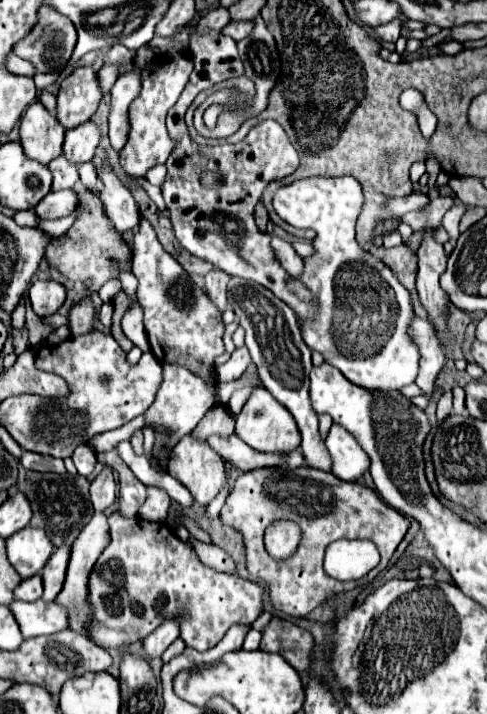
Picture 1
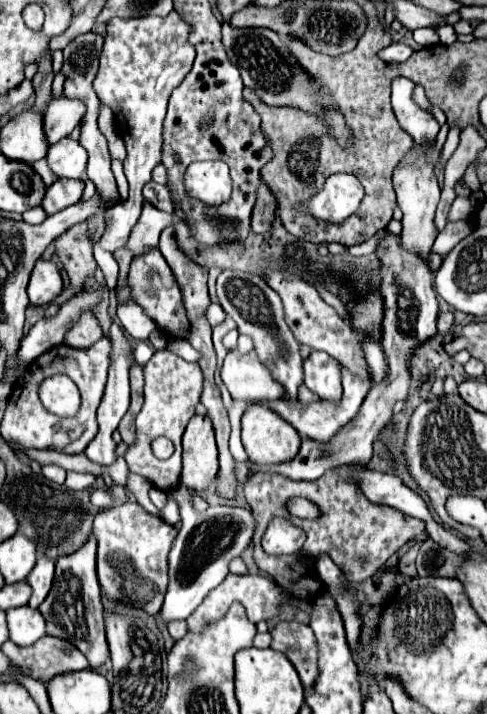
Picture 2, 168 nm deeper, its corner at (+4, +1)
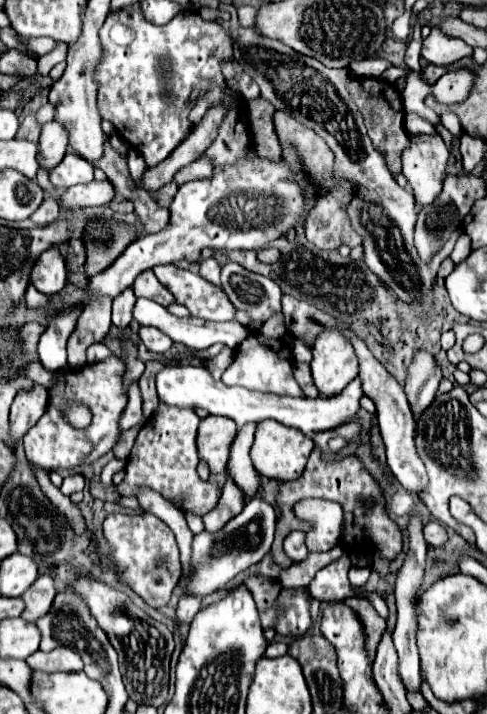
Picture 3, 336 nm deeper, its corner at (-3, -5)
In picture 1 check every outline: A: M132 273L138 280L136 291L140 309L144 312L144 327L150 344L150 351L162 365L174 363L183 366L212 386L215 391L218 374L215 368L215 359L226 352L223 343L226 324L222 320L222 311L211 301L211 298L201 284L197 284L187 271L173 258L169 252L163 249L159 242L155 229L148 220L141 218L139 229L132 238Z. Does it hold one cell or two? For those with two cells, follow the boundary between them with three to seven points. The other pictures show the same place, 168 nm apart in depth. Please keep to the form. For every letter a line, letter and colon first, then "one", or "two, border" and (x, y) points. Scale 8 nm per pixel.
A: one

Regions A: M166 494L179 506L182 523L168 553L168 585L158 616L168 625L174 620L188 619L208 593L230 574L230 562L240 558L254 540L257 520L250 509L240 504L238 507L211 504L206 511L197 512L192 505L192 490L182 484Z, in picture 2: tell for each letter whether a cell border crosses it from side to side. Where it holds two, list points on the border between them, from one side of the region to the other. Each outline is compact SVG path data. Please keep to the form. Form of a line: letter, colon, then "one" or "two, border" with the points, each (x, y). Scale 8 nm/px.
A: one

